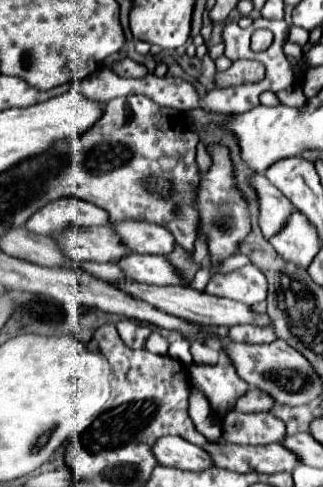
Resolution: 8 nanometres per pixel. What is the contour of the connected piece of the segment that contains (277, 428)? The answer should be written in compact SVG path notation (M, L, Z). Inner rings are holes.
M230 413L224 417L222 439L234 445L268 445L286 437L284 423L272 413Z

